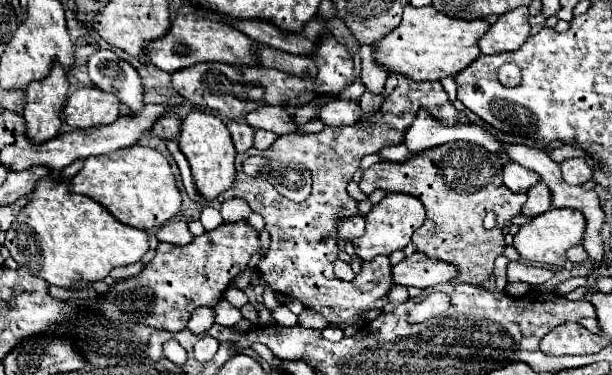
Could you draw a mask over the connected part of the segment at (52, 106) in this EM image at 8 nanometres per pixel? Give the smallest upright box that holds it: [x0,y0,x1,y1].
[23,66,69,144]

